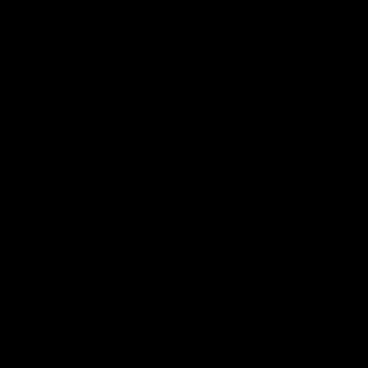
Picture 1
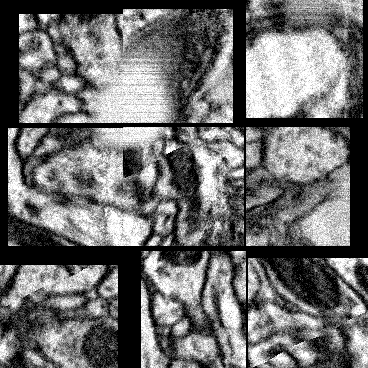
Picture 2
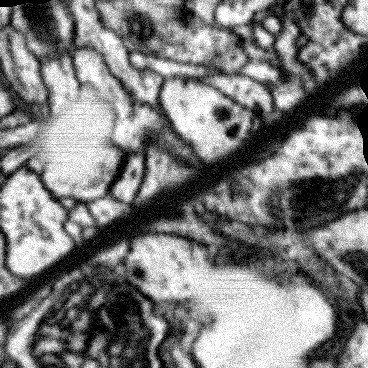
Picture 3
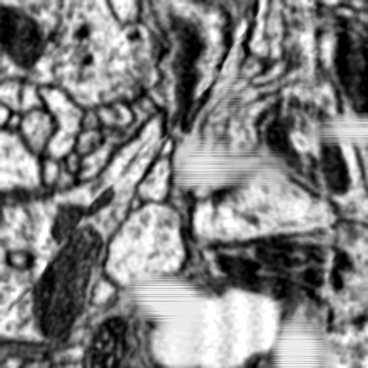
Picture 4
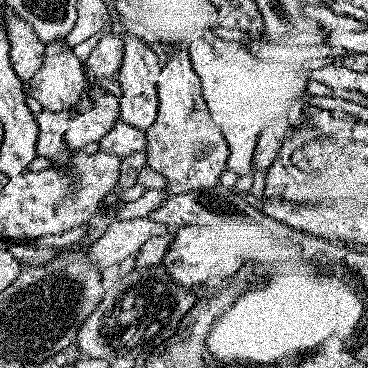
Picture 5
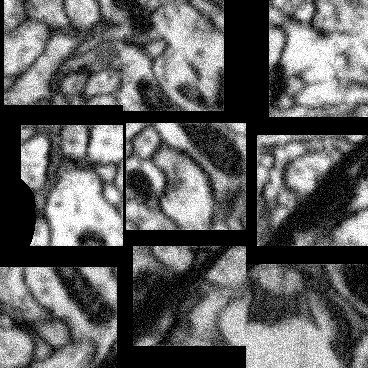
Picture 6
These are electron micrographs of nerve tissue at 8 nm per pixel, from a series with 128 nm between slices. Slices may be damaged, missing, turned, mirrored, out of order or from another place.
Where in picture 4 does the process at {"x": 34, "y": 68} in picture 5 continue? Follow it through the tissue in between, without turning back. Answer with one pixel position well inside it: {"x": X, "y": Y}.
{"x": 21, "y": 97}

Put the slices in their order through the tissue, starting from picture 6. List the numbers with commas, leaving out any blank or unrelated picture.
6, 3, 5, 2, 4

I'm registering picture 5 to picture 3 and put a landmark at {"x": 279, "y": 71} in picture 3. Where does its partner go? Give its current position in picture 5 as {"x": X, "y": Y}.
{"x": 302, "y": 12}

